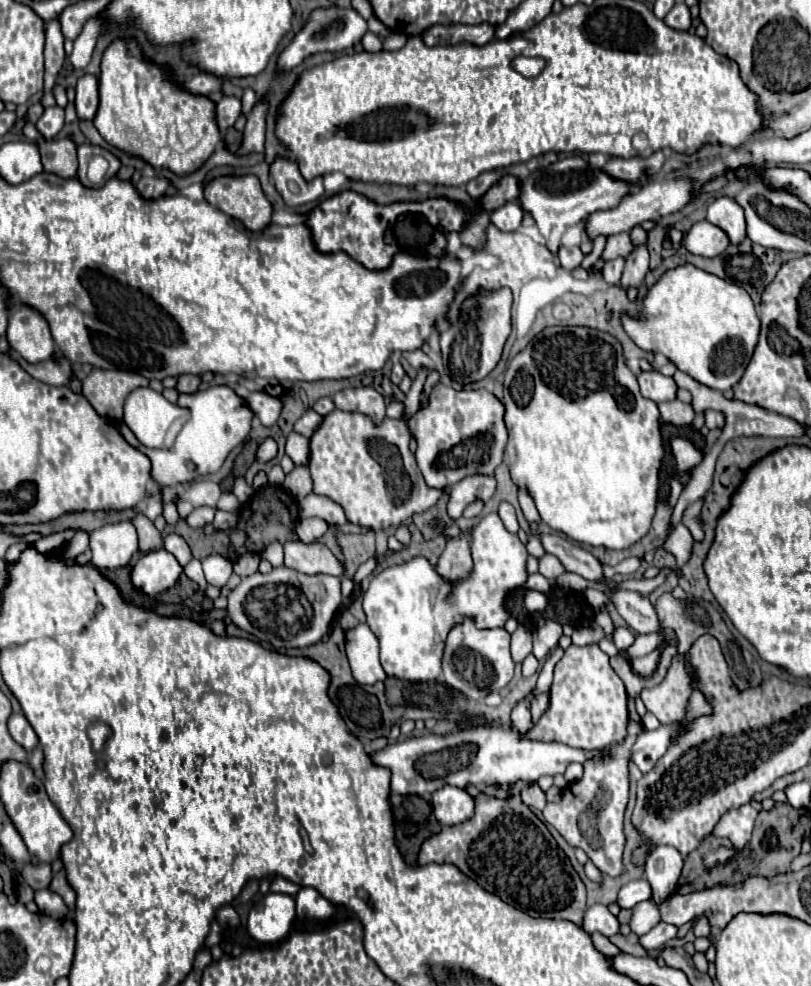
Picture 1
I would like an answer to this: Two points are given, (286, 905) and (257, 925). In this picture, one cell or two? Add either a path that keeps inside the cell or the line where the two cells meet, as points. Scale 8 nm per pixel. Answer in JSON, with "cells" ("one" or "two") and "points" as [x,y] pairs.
{"cells":"one","points":[[275,928],[260,933]]}

